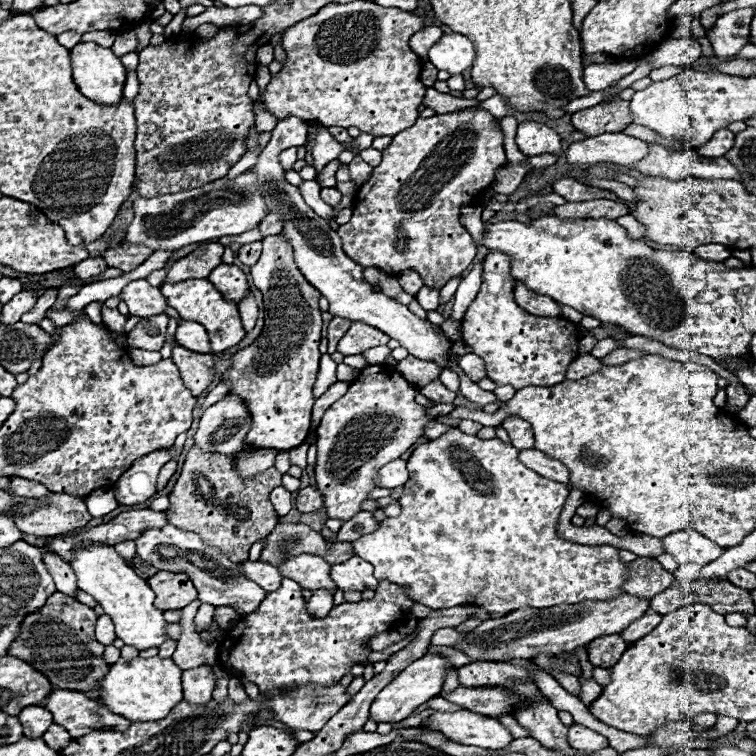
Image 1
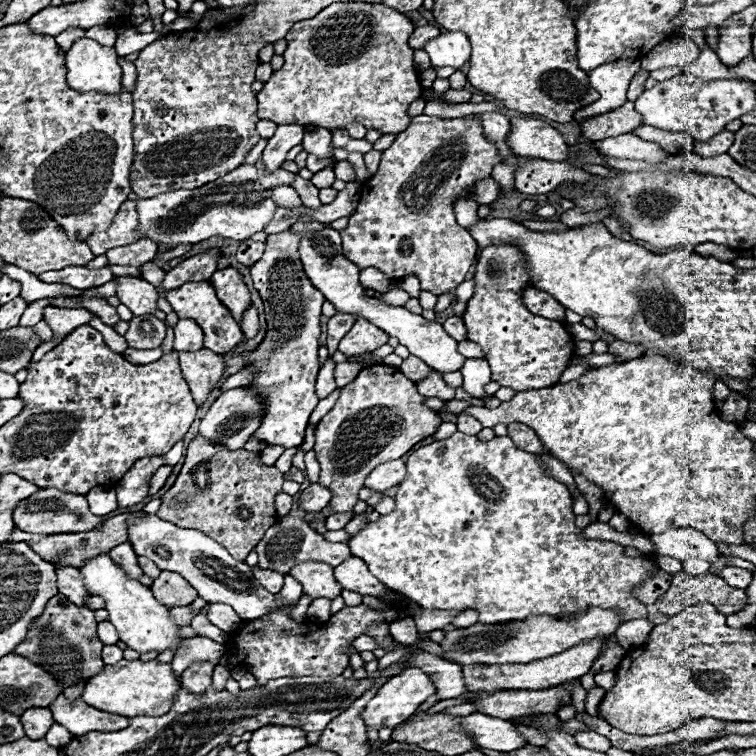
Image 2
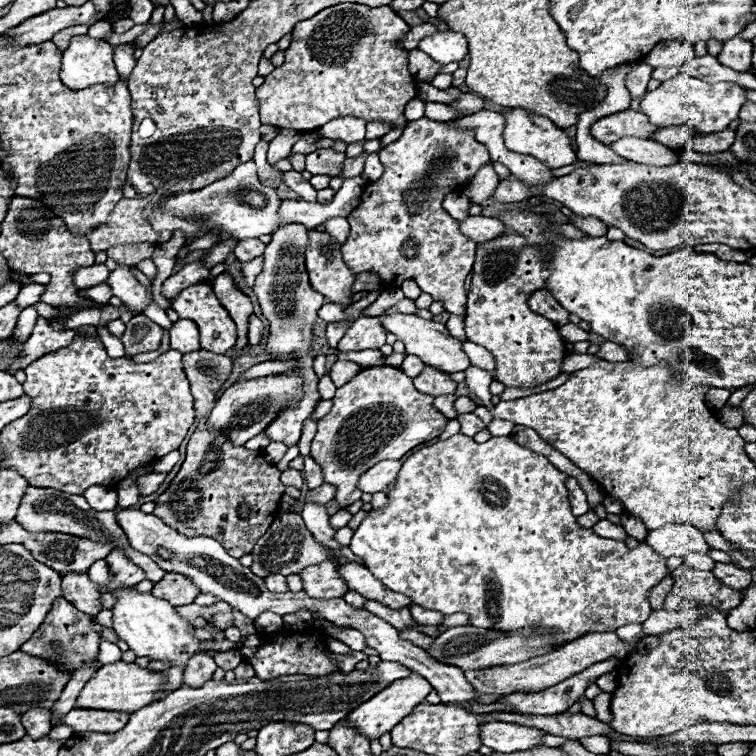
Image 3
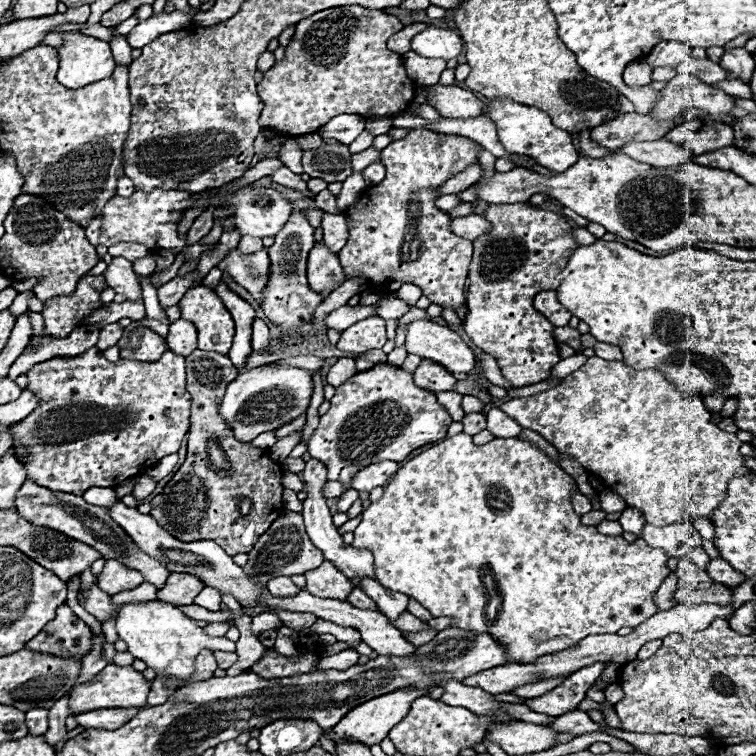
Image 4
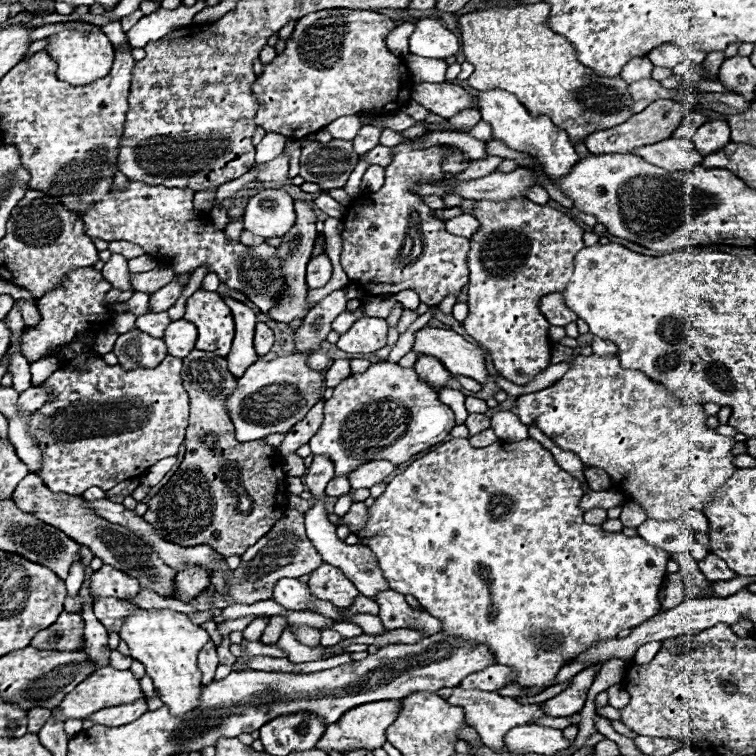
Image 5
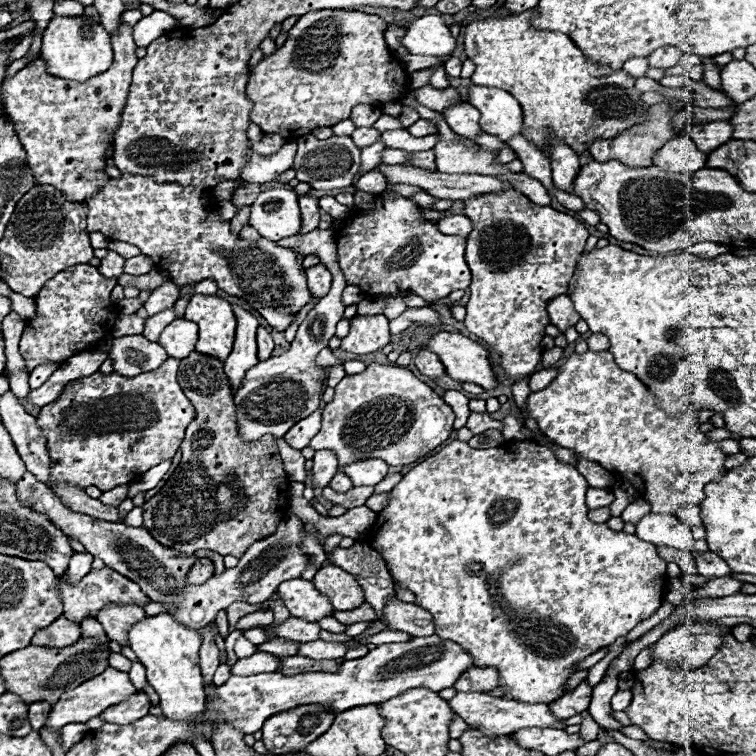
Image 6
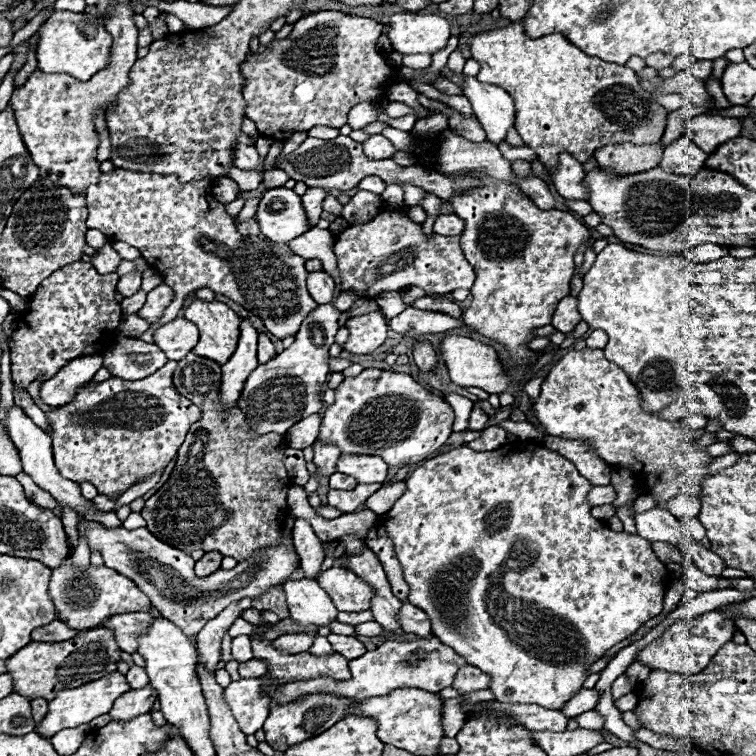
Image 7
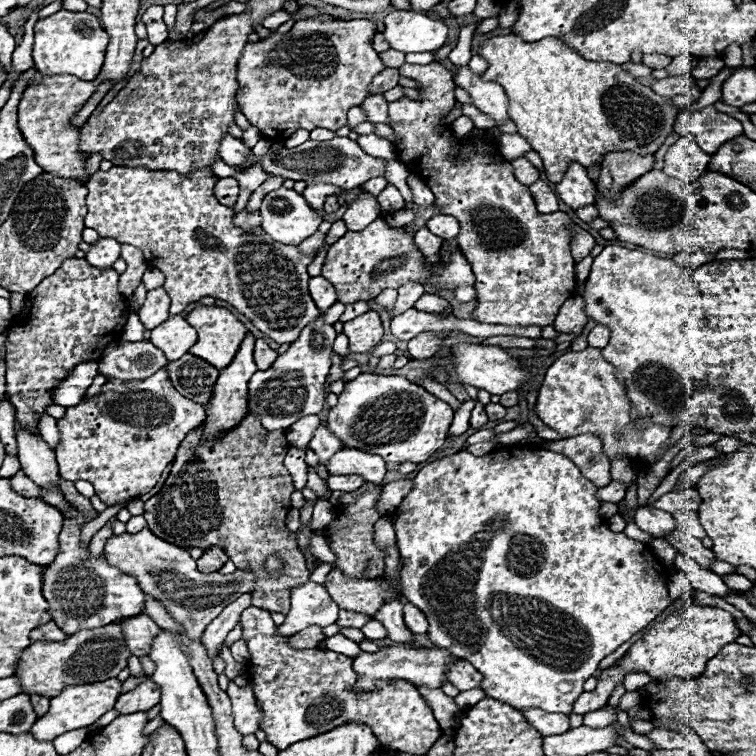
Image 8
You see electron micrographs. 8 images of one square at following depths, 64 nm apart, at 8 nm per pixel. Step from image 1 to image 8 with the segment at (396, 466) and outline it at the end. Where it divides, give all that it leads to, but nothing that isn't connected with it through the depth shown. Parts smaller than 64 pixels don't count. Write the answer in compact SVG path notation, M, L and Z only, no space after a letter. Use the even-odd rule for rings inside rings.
M342 448L328 462L328 472L330 474L356 474L356 476L362 476L364 482L380 484L386 474L386 462L378 454Z

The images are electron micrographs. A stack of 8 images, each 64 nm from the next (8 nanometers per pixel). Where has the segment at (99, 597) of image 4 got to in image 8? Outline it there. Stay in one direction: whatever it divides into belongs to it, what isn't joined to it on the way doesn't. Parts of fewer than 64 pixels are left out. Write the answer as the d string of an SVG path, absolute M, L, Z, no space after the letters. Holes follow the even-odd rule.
M144 614L122 618L122 620L118 620L118 624L122 628L128 650L134 656L146 656L146 650L150 646L148 642L158 634L156 632L158 624L150 616L144 616Z

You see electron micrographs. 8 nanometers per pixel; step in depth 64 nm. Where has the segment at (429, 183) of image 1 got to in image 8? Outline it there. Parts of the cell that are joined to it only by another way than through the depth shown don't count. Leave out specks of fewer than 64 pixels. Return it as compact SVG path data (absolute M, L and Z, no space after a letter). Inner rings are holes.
M386 216L376 218L370 226L366 226L360 232L350 232L348 230L338 242L334 242L328 248L328 256L326 256L326 262L324 262L324 268L322 268L322 276L332 282L332 286L336 288L338 300L344 302L344 304L352 304L352 302L358 302L358 300L374 300L382 290L386 290L386 288L400 288L406 282L418 282L418 284L432 286L432 288L438 288L438 290L456 290L458 286L472 286L474 284L472 268L466 262L466 258L460 254L460 250L456 246L456 238L442 240L442 248L438 252L438 264L430 264L426 260L426 256L422 254L422 250L416 246L414 232L390 226ZM446 254L450 256L448 262L444 262Z

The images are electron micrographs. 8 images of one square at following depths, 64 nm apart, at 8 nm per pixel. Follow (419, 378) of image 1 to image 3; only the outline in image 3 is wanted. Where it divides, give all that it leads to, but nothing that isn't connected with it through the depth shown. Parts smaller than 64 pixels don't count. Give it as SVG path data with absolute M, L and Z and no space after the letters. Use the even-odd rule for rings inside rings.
M408 354L408 356L404 358L400 370L402 370L404 374L408 374L410 378L414 378L416 374L420 374L420 372L424 370L424 362L420 362L420 358L412 358L412 356Z

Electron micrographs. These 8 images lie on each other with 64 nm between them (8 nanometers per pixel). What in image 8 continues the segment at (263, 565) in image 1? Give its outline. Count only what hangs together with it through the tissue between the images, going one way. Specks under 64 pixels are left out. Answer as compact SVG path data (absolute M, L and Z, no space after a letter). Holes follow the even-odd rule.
M304 582L290 592L290 612L282 624L282 636L292 636L308 626L330 626L338 620L338 606L328 590L316 582Z

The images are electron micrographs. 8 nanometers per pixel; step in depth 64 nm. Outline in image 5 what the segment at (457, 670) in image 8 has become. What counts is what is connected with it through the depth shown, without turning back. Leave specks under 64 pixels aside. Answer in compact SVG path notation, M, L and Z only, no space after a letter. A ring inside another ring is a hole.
M488 666L488 670L480 670L476 674L470 674L468 678L464 678L464 682L460 682L462 688L466 690L484 690L484 692L496 692L504 686L514 684L514 670L510 666Z

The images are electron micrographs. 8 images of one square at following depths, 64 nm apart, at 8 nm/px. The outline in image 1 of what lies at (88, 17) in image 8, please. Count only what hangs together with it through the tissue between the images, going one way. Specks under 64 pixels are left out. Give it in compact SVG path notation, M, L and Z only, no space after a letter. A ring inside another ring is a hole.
M78 42L70 50L72 58L72 76L78 90L88 96L92 102L100 106L116 106L122 100L122 88L126 82L126 68L122 66L120 58L112 54L110 48L102 48L94 42Z

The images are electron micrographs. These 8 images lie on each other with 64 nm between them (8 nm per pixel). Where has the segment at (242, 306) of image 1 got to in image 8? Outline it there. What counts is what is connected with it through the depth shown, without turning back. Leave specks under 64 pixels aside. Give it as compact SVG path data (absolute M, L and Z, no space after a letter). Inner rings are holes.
M258 338L256 340L256 348L254 348L254 360L256 360L256 366L258 370L266 370L274 360L276 360L278 352L274 352L264 338Z

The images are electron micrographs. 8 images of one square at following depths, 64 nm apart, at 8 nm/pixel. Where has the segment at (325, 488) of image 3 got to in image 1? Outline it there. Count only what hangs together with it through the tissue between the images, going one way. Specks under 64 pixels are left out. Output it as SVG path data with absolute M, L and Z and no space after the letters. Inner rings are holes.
M308 486L308 488L302 488L298 492L298 498L296 498L296 508L300 512L316 512L320 510L324 504L322 500L322 494L314 488L314 486Z

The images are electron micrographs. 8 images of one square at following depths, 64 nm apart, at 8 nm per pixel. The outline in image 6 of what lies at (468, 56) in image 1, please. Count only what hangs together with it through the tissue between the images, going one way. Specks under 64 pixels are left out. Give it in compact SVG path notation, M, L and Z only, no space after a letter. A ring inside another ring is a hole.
M428 14L406 24L408 32L402 44L410 54L418 56L448 56L456 50L456 38L450 34L448 26L440 16Z

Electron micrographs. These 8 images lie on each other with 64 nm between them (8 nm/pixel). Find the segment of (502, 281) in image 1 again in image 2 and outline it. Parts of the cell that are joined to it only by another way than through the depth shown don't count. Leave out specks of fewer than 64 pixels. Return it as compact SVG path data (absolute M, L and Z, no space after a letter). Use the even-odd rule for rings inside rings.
M488 246L478 256L476 292L468 300L464 312L466 338L480 344L490 362L492 380L510 386L516 392L530 388L554 386L574 356L574 338L562 322L538 318L522 304L522 286L530 286L530 278L520 270L522 254L510 246Z

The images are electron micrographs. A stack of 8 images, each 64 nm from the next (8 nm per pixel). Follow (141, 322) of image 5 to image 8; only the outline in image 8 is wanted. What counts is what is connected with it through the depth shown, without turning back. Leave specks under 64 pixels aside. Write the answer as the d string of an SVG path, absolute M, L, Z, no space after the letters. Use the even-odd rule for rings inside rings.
M112 166L108 172L98 170L90 182L86 182L90 190L86 196L86 228L96 230L102 238L116 238L120 244L140 248L146 260L162 258L162 272L166 276L164 288L172 298L170 316L184 312L188 304L198 302L202 296L212 296L230 302L274 342L290 344L300 336L300 330L320 314L308 294L306 268L314 256L298 252L296 246L274 242L262 228L244 236L244 230L232 224L234 214L230 208L214 198L214 184L216 176L212 170L198 170L190 176L180 176L178 172L168 170L124 166ZM130 313L121 335L123 340L144 341L144 326L136 313Z

